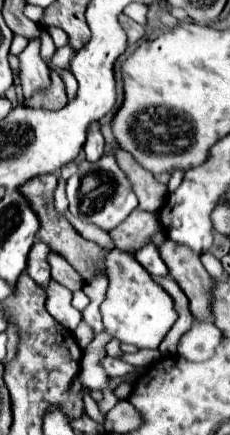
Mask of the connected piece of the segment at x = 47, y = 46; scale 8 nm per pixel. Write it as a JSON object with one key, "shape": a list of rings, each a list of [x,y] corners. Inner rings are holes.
{"shape":[[[41,28],[40,42],[40,54],[45,60],[49,60],[49,58],[53,56],[53,52],[55,52],[55,44],[53,44],[53,40],[51,40],[51,36],[47,34],[45,28]]]}

